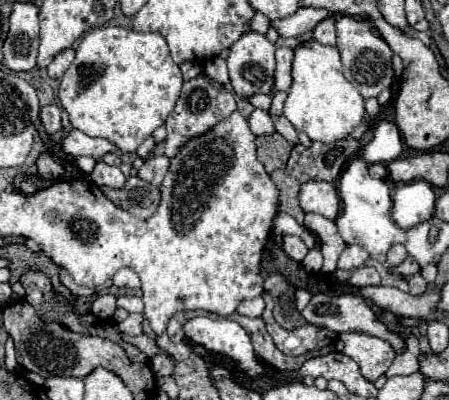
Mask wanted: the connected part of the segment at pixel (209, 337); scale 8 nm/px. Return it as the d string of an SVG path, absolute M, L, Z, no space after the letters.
M199 315L185 321L183 331L191 343L203 345L213 353L233 359L239 365L239 369L245 371L251 379L271 371L257 357L247 331L231 319L225 319L225 317L211 319L211 317Z

